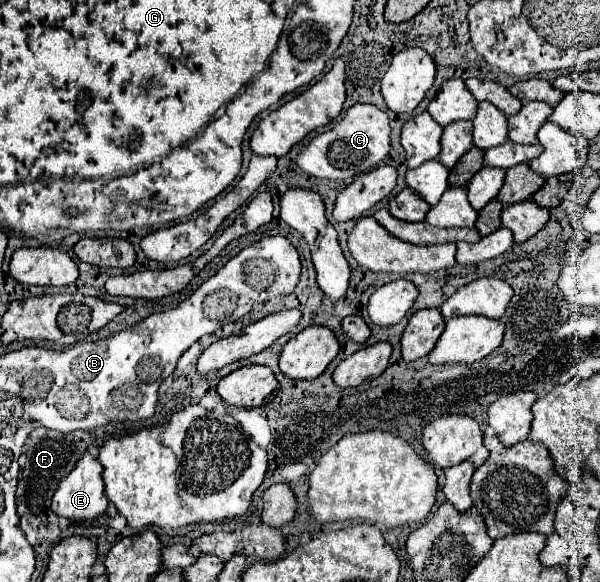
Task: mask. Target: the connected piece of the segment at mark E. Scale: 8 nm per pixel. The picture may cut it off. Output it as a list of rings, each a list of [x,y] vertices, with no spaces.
[[[86,453],[78,465],[74,467],[72,473],[68,473],[54,497],[52,497],[52,511],[58,515],[58,517],[64,517],[68,521],[92,521],[92,519],[98,519],[100,515],[104,515],[108,509],[108,497],[104,493],[104,481],[102,481],[102,467],[100,463],[90,455]]]

